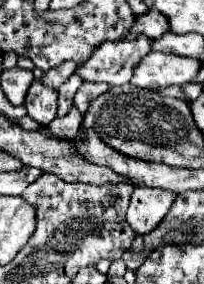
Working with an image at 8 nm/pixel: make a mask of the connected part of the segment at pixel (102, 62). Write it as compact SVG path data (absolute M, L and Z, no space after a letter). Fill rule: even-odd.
M144 35L134 41L106 41L84 65L78 65L76 73L84 81L104 81L110 85L130 83L134 67L150 51L150 39L146 39Z

